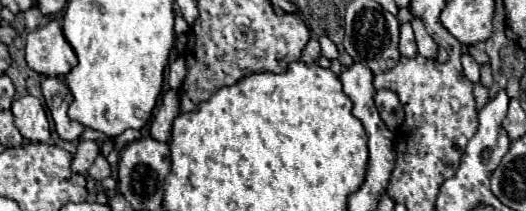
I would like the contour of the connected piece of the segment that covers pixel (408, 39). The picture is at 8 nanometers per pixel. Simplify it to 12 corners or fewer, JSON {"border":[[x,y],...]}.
{"border":[[401,24],[401,56],[415,56],[417,44],[411,24]]}

